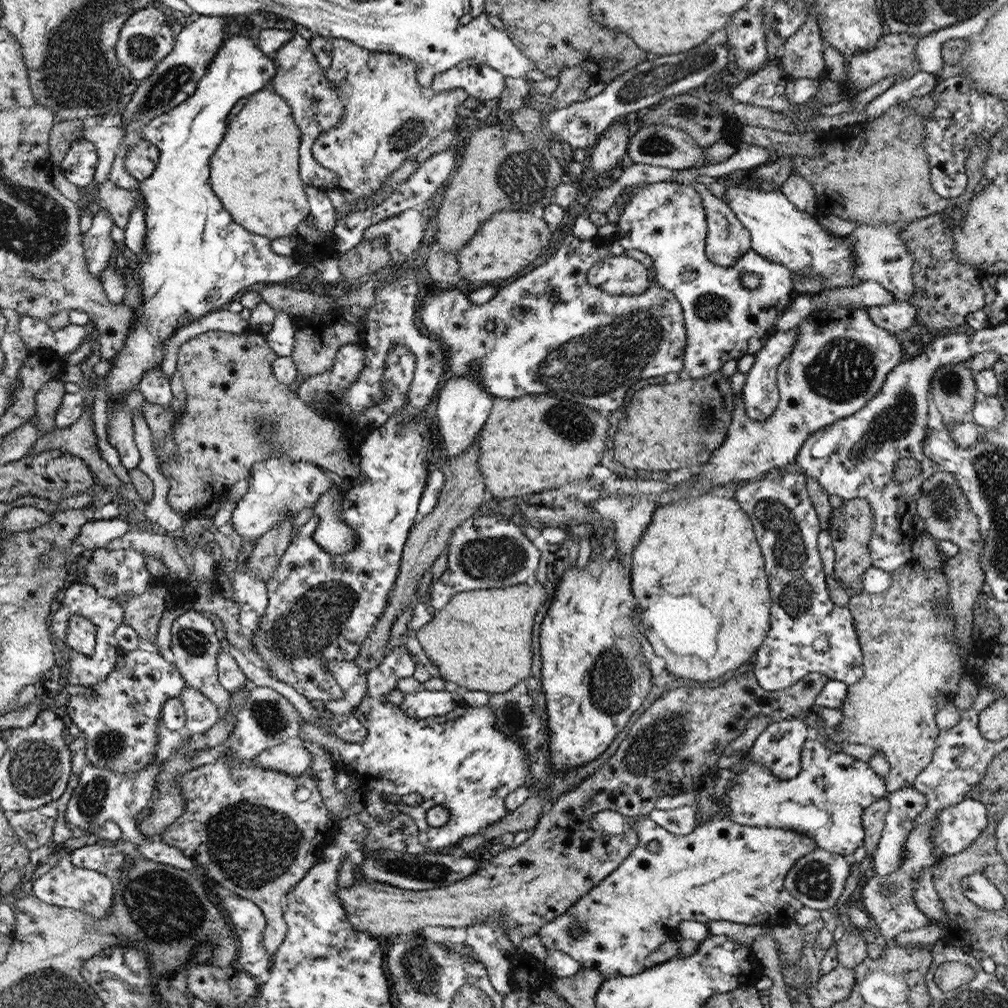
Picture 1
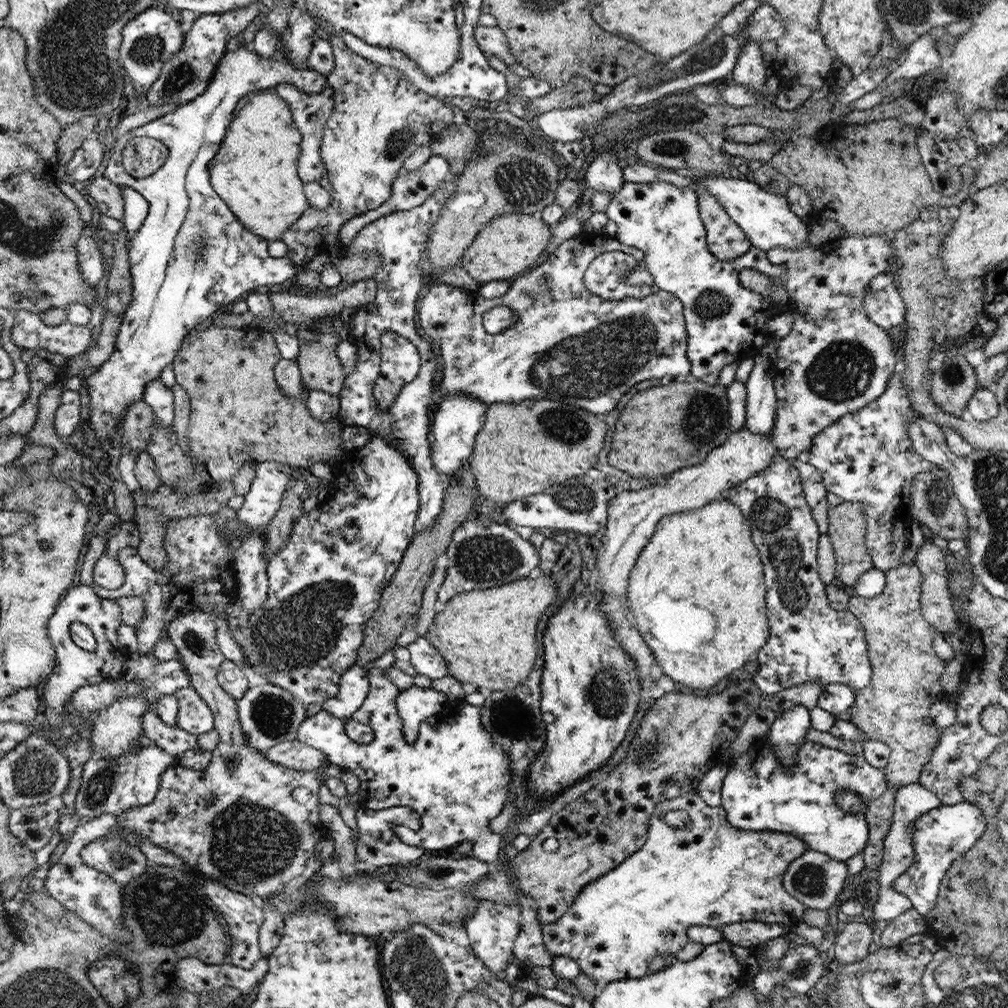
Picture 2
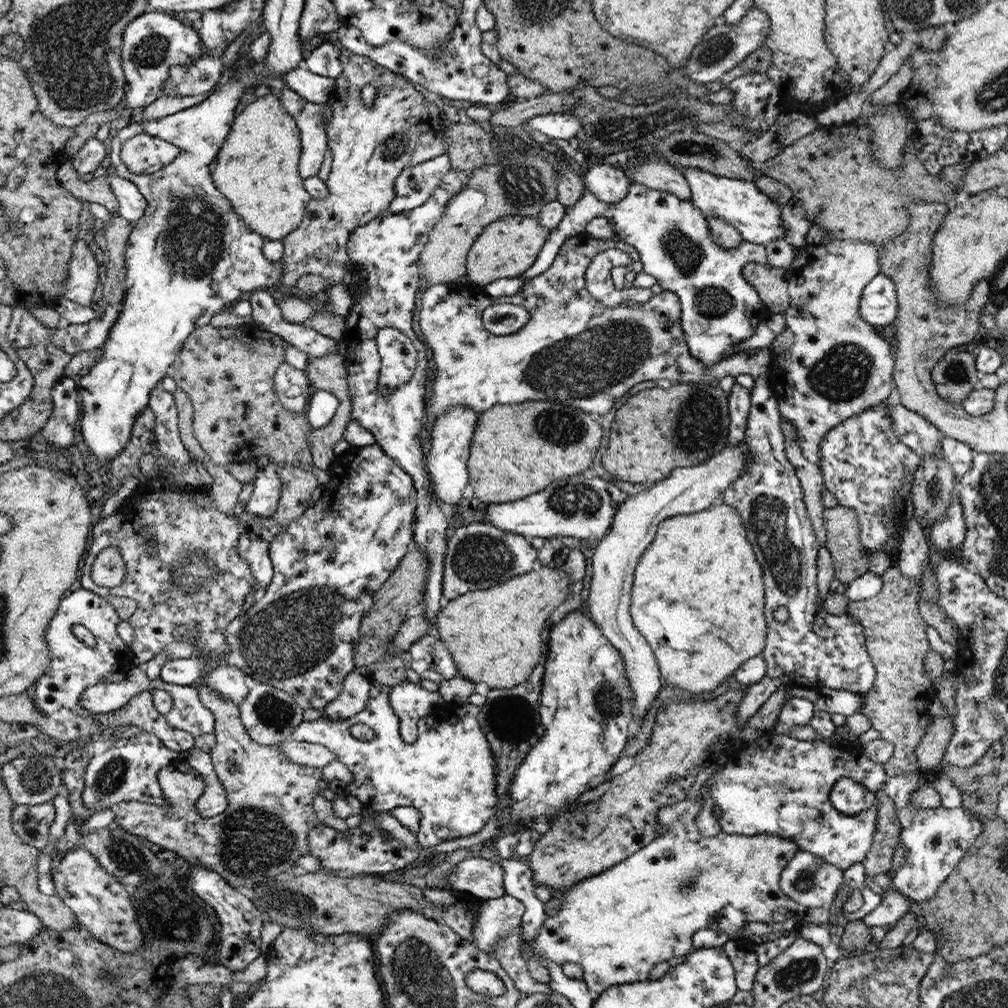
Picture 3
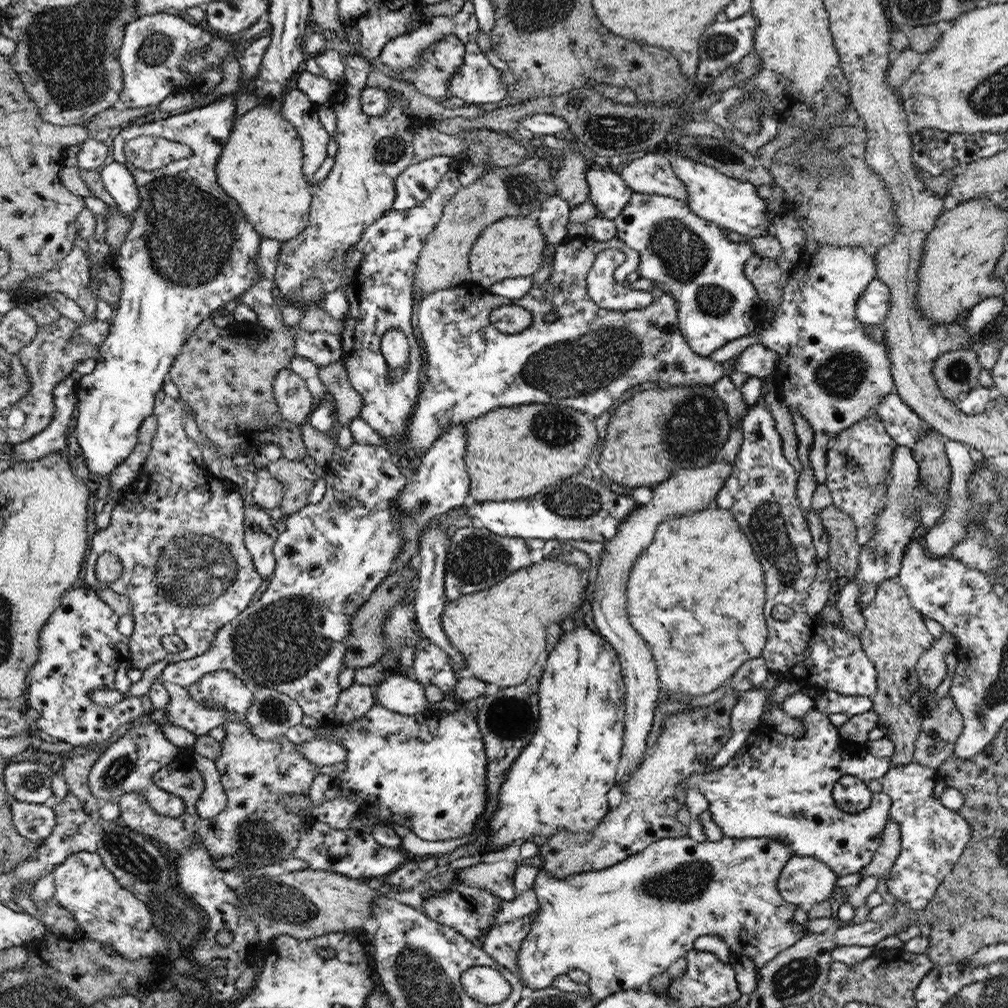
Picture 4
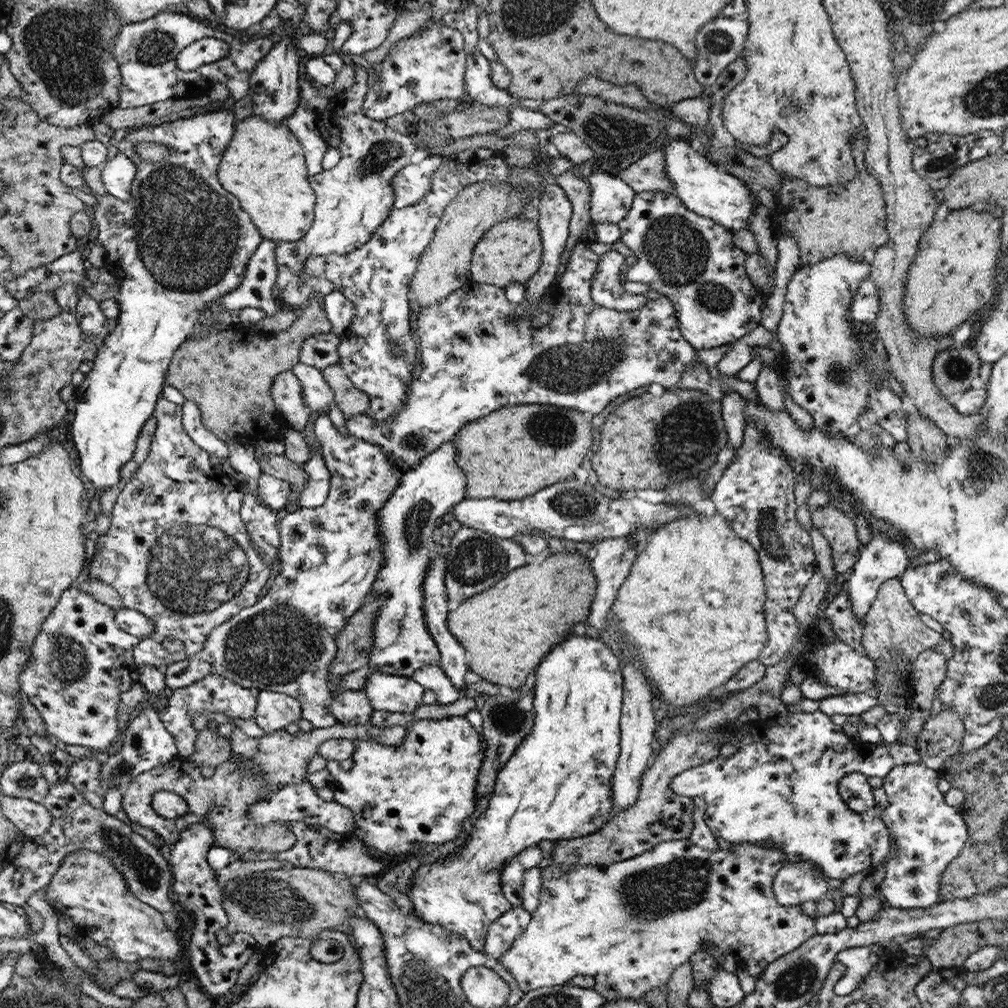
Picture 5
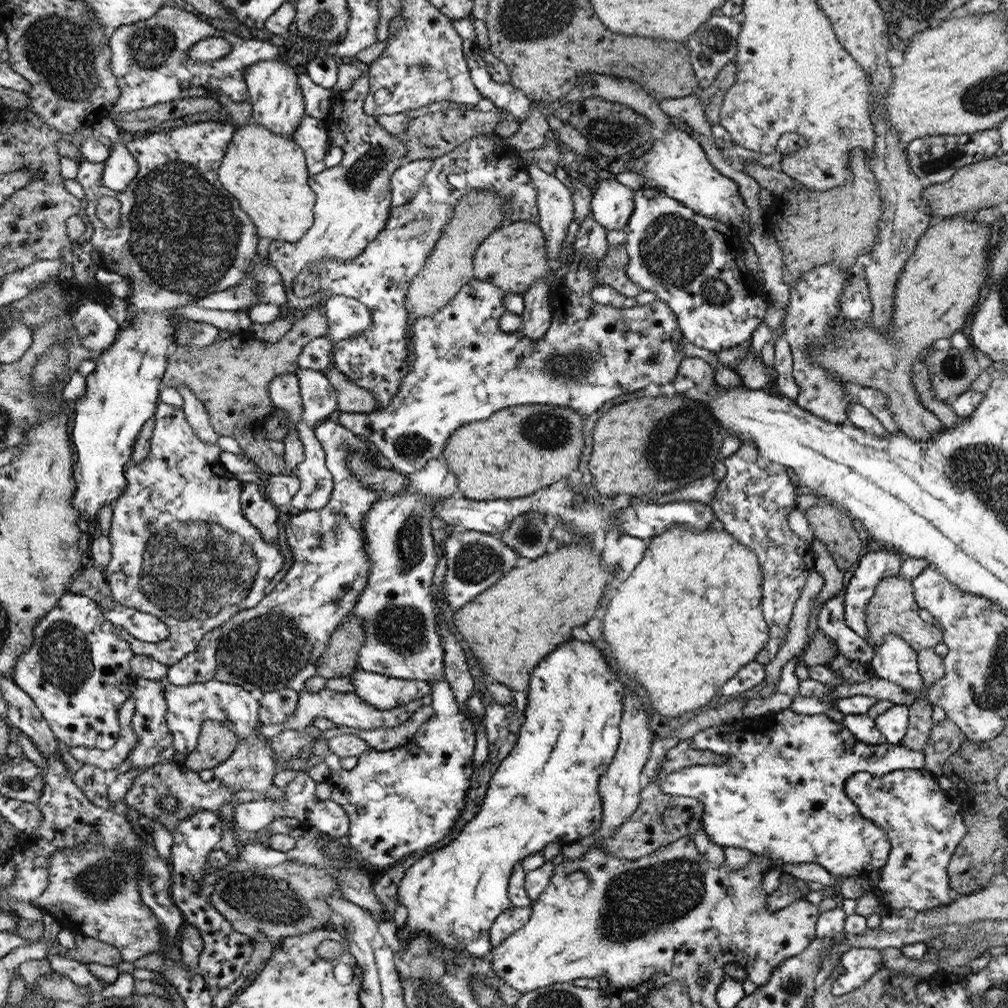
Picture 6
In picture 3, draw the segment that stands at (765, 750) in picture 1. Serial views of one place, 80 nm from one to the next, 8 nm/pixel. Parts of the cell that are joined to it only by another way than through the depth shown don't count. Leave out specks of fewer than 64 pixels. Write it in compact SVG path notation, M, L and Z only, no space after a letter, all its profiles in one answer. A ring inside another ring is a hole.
M792 698L784 703L777 724L772 728L773 735L790 735L791 728L809 724L815 711L815 703L805 698Z

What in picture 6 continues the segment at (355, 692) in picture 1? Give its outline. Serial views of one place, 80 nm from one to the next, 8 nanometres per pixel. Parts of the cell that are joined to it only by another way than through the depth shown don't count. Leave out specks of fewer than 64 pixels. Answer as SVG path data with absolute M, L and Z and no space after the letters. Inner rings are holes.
M319 684L313 690L301 690L298 695L298 708L296 712L282 724L274 725L260 725L258 733L262 733L266 739L272 739L278 736L282 730L304 730L306 726L313 724L317 718L327 718L340 728L354 728L356 730L374 730L374 728L396 728L395 726L401 725L406 722L411 714L422 706L422 702L414 700L409 704L397 706L392 710L378 710L371 704L366 703L355 692L340 693L330 688Z

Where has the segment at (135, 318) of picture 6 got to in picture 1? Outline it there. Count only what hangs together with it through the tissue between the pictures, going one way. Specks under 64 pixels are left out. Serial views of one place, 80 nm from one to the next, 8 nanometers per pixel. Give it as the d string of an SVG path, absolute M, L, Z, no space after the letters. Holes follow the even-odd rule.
M230 34L228 40L224 40L224 46L216 54L212 64L208 66L207 73L199 82L193 96L164 115L154 118L146 127L126 133L125 140L119 146L109 170L108 180L119 188L140 190L140 194L145 198L147 235L143 244L146 251L135 257L130 267L131 273L142 288L143 300L141 306L135 308L139 318L131 328L124 348L112 359L114 367L108 375L106 390L110 404L124 401L140 386L145 374L164 361L165 342L182 327L182 323L194 322L218 310L248 286L254 286L258 282L277 284L306 271L304 264L298 261L296 256L274 254L270 249L271 239L246 230L241 223L233 219L231 212L213 192L209 176L210 158L224 141L229 124L226 118L234 108L234 104L240 98L258 93L276 76L276 64L268 60L268 55L254 43L252 38L241 34ZM140 140L150 142L160 151L160 160L153 173L143 182L136 181L130 176L125 165L128 151Z

